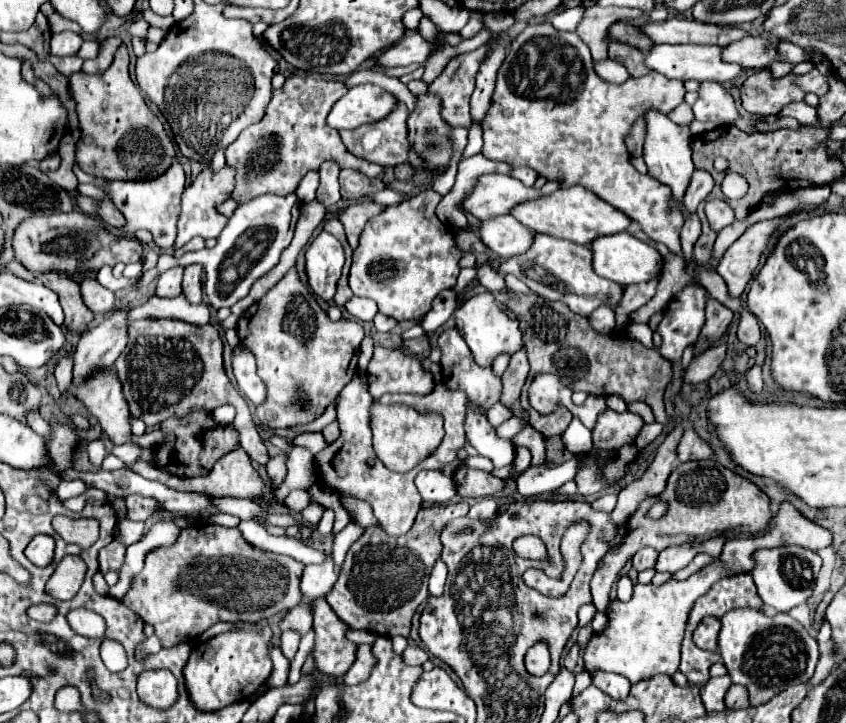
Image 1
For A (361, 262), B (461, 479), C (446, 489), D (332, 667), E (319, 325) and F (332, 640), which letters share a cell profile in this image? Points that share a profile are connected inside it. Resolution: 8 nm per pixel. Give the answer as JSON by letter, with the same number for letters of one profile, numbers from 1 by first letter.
{"A":1,"B":2,"C":3,"D":4,"E":5,"F":4}

